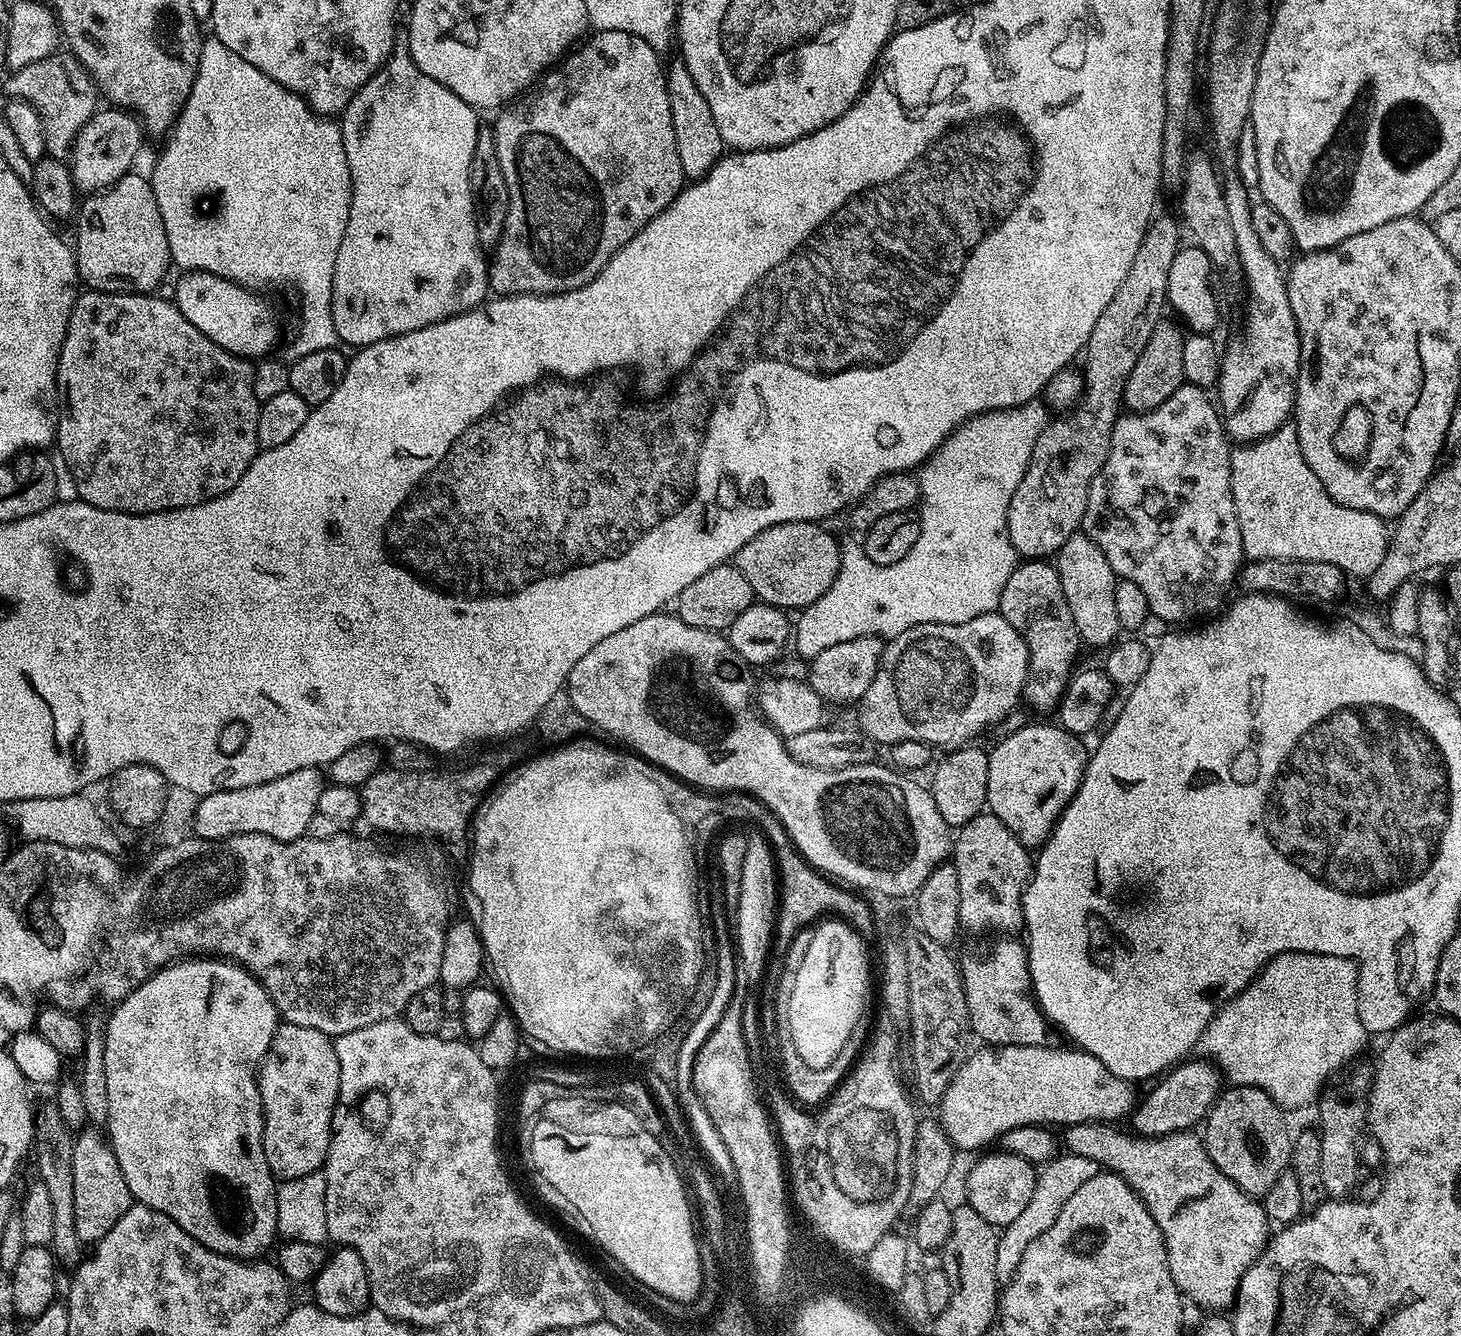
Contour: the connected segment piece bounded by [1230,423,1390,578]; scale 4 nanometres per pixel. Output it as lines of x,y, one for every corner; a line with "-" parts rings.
1291,423
1284,424
1261,440
1241,443
1231,449
1230,478
1232,497
1238,514
1238,530
1242,534
1244,555
1248,560
1282,558
1283,560
1309,560
1330,562
1349,577
1367,578
1382,566
1390,547
1390,528
1380,516
1362,510
1350,510
1326,494
1326,486
1318,482
1318,474
1306,466
1298,434

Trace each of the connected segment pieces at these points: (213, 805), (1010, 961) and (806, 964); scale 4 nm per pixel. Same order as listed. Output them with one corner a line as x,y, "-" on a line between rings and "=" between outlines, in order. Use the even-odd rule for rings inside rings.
309,766
302,770
284,772
282,778
261,780
254,786
214,790
209,796
200,797
200,805
193,818
192,831
201,840
225,840
231,836
249,836
250,834
269,836
275,840
299,840
307,833
304,831
311,826
312,819
317,819
318,798
325,786
326,780
321,769
316,766
=
996,938
983,956
972,952
958,960
960,982
964,987
968,1026
971,1035
988,1046
1005,1044
1044,1044
1046,1021
1030,993
1028,953
1016,938
=
824,918
811,929
806,958
798,966
794,986
786,1005
788,1029
806,1066
821,1068
841,1059
844,1047
864,1012
868,1000
868,952
866,941
849,924
835,918

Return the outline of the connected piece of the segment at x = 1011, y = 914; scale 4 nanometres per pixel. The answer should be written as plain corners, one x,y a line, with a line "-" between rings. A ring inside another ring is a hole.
981,814
954,836
954,863
958,870
958,890
960,891
960,922
967,928
997,928
997,933
1012,934
1024,922
1022,897
1024,886
1032,874
1033,857
1014,833
1005,826
997,816

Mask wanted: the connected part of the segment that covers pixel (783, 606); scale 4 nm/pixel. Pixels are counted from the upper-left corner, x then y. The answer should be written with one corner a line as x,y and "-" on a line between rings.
815,521
780,523
760,531
736,552
734,563
761,603
781,610
802,610
829,589
840,568
839,539
821,528

